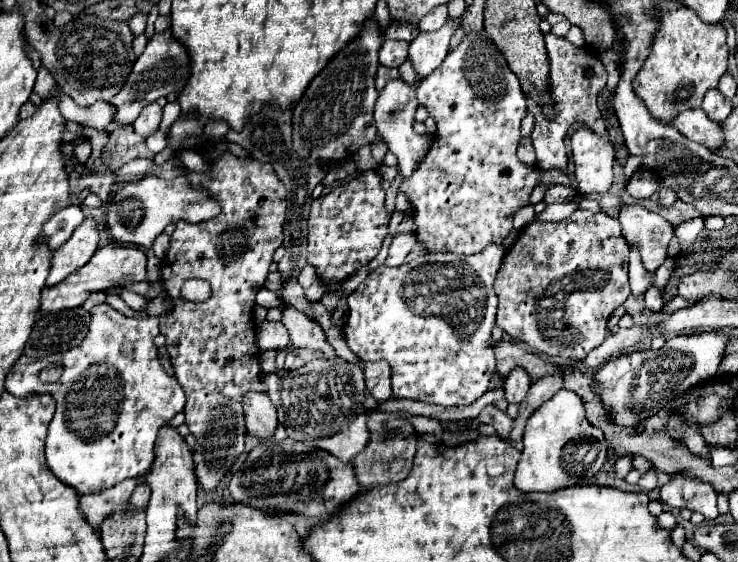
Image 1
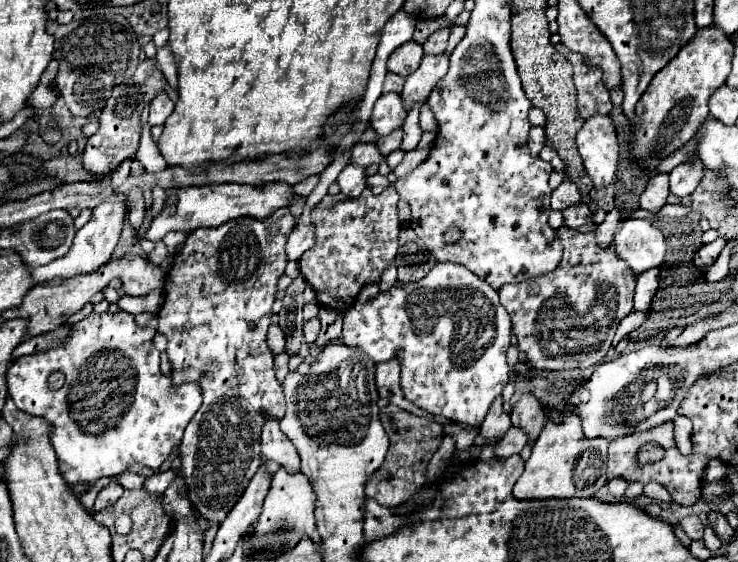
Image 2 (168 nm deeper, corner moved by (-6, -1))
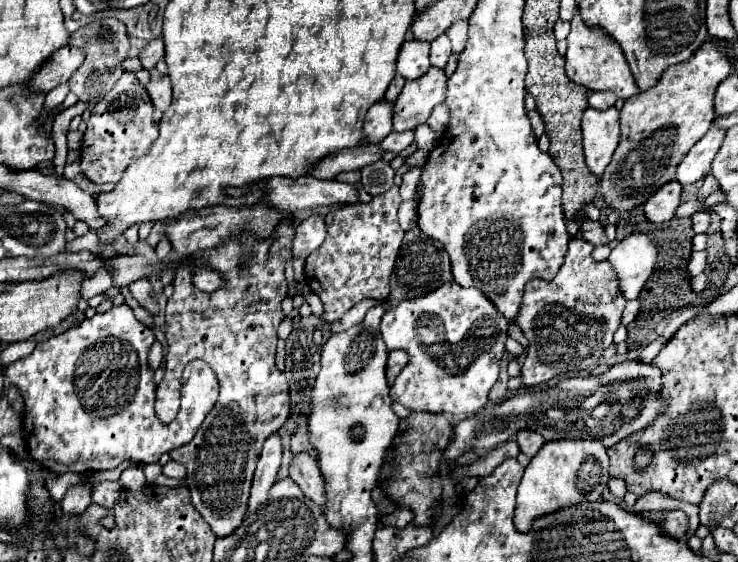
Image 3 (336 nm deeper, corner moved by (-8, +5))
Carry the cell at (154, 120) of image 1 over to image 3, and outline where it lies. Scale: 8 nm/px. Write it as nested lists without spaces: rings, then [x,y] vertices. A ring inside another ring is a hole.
[[[156,68],[150,70],[150,82],[146,84],[146,90],[152,98],[154,108],[164,112],[170,106],[170,102],[172,102],[172,84],[170,84],[170,78],[166,74],[160,74]]]

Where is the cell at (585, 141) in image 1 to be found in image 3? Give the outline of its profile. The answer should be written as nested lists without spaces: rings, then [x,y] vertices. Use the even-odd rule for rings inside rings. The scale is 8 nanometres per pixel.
[[[588,106],[582,116],[582,136],[586,164],[590,172],[600,176],[612,160],[612,154],[620,142],[618,110],[612,108],[602,112]]]

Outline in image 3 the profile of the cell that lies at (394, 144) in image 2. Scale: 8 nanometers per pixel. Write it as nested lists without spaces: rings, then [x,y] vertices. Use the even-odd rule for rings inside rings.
[[[430,68],[426,76],[404,84],[398,100],[394,102],[392,128],[404,132],[424,124],[434,106],[444,102],[444,70]]]

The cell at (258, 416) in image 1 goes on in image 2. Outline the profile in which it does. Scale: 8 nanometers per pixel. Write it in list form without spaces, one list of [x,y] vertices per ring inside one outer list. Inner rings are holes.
[[[274,418],[266,420],[262,428],[262,436],[260,436],[260,446],[262,446],[262,454],[268,460],[282,464],[288,472],[300,470],[300,456],[294,444],[282,434],[280,420],[274,420]]]

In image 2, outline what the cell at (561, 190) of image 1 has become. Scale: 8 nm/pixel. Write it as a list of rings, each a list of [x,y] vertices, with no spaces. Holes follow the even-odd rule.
[[[580,202],[580,204],[572,204],[570,208],[562,210],[564,214],[564,224],[570,228],[576,228],[580,232],[588,232],[594,230],[594,220],[592,220],[592,212],[588,208],[588,204]]]

